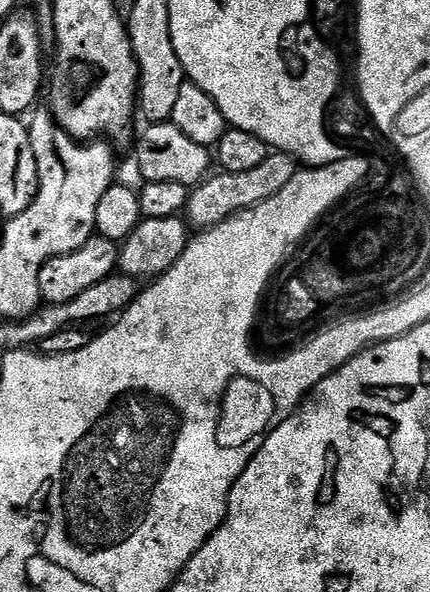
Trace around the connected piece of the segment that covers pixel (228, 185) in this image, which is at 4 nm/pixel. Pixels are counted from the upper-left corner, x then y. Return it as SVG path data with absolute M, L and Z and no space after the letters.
M269 152L262 164L257 164L254 169L247 172L213 173L189 193L186 221L189 227L197 231L209 230L210 227L222 224L244 210L270 200L270 196L278 196L278 192L282 192L282 188L286 188L286 184L294 180L296 173L296 159L291 154L279 152Z

